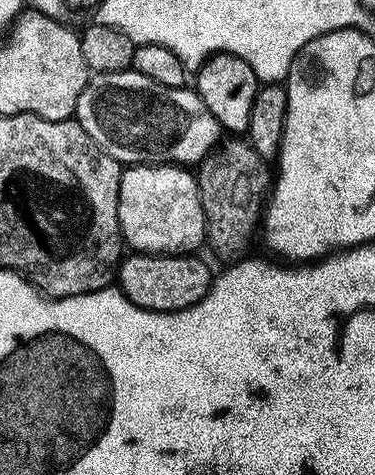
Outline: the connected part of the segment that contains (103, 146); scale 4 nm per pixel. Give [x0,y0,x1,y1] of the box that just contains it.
[75,71,222,167]

